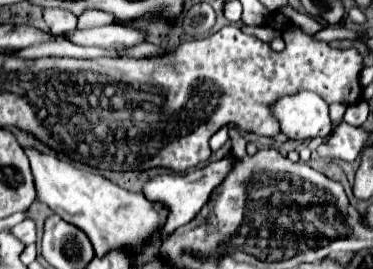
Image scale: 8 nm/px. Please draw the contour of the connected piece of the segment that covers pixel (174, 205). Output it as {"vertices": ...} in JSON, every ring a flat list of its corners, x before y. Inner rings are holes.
{"vertices":[[223,158,219,162,211,162,207,166,203,166,201,170,193,170,193,172,185,172,185,174,159,174,151,180,147,180,143,184,143,196,147,200,155,200,159,204,165,204,165,208,169,210,169,216,167,216,167,222,161,226,161,232,157,232,155,236,165,236,165,234,171,234,175,232,179,226,185,226,189,220,195,218,195,214,203,208,203,204,209,200,209,194,221,184,221,180,225,180,229,168,233,164]]}

